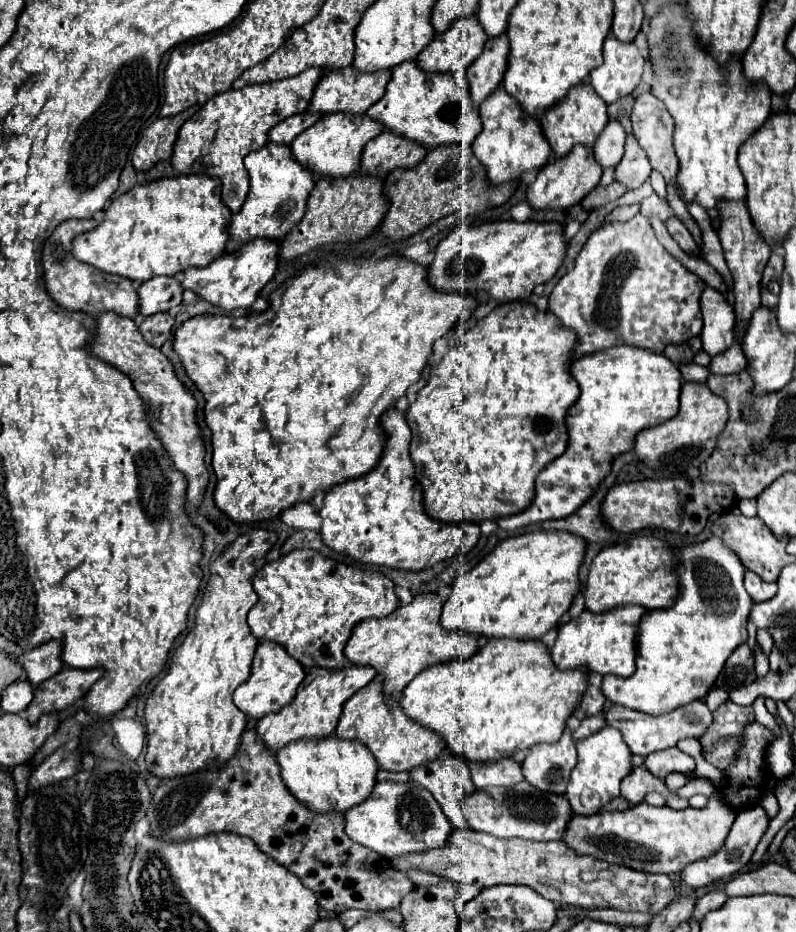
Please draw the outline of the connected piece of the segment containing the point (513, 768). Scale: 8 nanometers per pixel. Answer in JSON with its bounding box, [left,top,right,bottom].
[468,759,524,789]

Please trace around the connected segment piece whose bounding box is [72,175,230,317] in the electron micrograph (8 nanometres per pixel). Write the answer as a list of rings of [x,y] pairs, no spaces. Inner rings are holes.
[[[178,175],[178,177],[168,177],[168,179],[158,179],[158,181],[152,181],[152,183],[146,183],[146,185],[134,185],[128,193],[116,197],[110,207],[106,209],[106,217],[104,221],[92,229],[92,231],[86,231],[82,235],[78,235],[74,241],[72,241],[72,253],[78,261],[82,263],[88,263],[88,265],[94,265],[96,269],[104,271],[104,273],[114,273],[114,275],[120,275],[120,277],[126,277],[126,279],[132,279],[134,283],[142,283],[138,287],[138,313],[148,317],[148,315],[154,315],[154,313],[162,313],[162,311],[168,311],[176,305],[182,303],[182,285],[174,279],[174,277],[154,277],[154,275],[176,275],[188,267],[206,267],[210,265],[216,257],[220,257],[226,249],[226,241],[228,241],[228,221],[230,221],[230,209],[222,203],[220,199],[220,189],[222,189],[222,183],[216,179],[216,177],[206,177],[206,175]]]

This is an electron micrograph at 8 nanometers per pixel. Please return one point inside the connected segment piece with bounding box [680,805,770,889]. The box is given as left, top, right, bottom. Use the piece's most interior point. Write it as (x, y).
(750, 824)

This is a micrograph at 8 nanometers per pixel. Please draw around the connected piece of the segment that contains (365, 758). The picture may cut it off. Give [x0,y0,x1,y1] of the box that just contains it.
[278,737,378,813]

